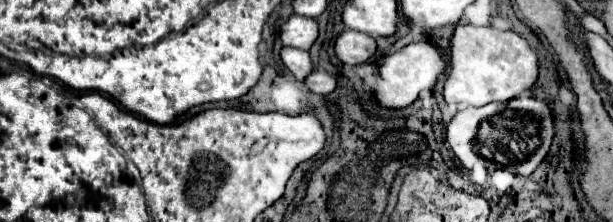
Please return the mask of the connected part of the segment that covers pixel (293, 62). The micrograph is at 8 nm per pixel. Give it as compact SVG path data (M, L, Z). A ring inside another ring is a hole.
M281 48L281 62L291 70L297 80L303 80L311 72L311 58L309 52L297 48Z

